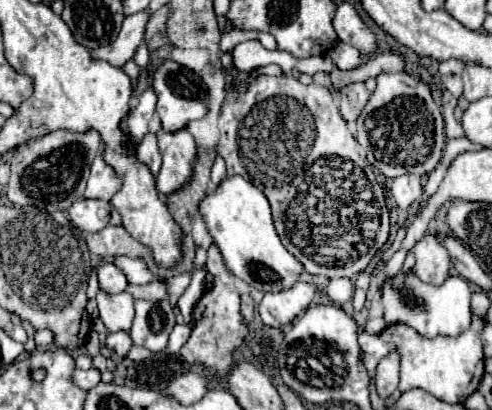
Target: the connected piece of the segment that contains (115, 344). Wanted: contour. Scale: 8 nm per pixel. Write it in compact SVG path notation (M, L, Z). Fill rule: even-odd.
M119 331L119 333L109 333L109 335L107 335L107 347L113 347L115 355L117 355L119 359L125 359L127 353L131 351L133 343L131 343L129 333Z

